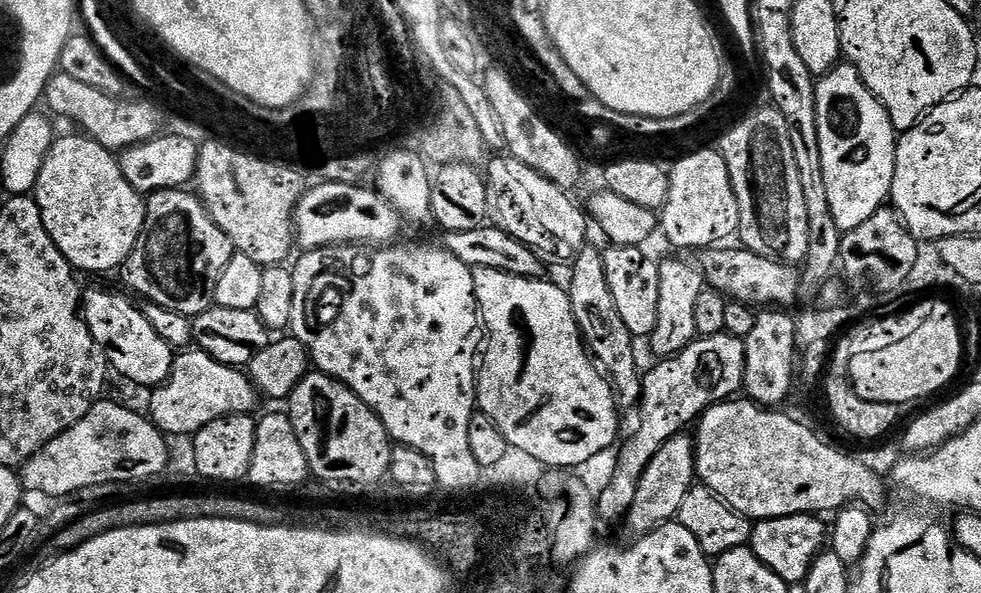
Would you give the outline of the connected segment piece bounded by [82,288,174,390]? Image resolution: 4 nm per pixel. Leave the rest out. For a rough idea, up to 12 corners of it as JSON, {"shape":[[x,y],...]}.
{"shape":[[96,288],[82,315],[108,363],[159,388],[174,348],[135,303]]}

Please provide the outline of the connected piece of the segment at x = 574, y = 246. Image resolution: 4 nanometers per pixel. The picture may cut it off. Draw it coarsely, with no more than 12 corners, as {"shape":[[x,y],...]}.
{"shape":[[510,154],[483,173],[488,220],[545,266],[575,260],[589,217]]}

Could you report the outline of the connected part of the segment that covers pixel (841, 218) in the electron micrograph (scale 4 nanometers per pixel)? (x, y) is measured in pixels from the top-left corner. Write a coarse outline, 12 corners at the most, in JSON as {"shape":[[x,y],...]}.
{"shape":[[847,62],[816,80],[841,233],[889,203],[898,133]]}

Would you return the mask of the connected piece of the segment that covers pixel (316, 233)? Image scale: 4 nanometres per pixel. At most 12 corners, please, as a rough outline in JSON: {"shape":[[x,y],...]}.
{"shape":[[320,182],[298,202],[301,249],[388,246],[402,221],[371,187]]}

